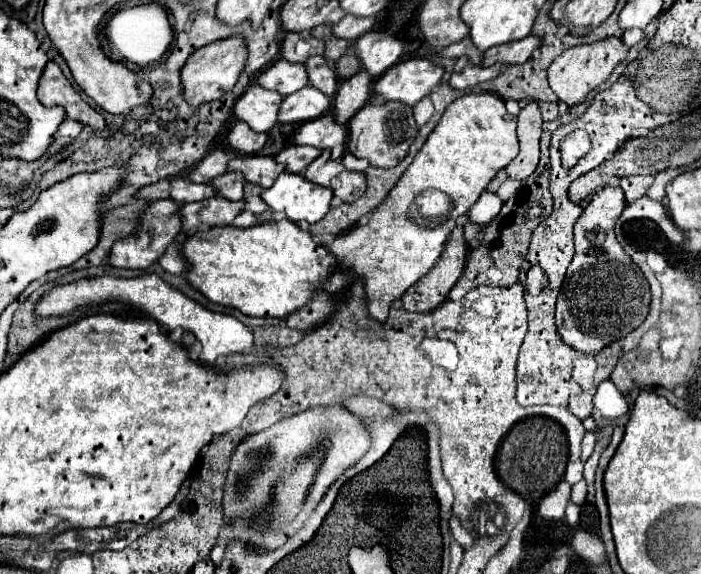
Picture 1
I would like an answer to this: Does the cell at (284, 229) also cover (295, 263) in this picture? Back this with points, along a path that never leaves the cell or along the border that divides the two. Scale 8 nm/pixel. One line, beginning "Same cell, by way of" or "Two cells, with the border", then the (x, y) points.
Same cell, by way of (291, 246)

